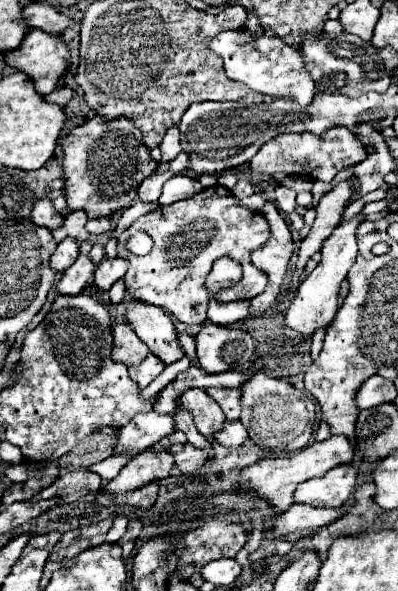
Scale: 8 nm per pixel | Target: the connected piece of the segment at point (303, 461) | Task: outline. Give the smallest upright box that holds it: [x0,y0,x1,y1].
[239,435,355,513]

